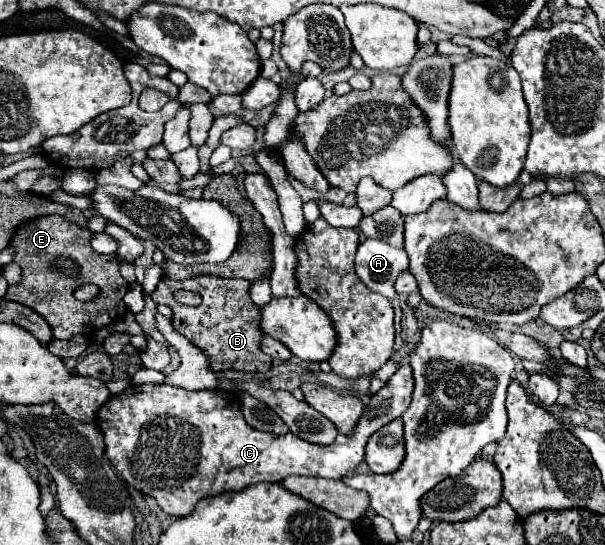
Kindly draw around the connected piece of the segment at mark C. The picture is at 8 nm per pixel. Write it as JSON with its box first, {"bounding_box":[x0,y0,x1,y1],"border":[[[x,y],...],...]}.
{"bounding_box":[96,365,414,517],"border":[[[410,365],[398,367],[398,371],[386,381],[386,385],[374,393],[364,407],[362,417],[358,419],[354,431],[350,435],[338,435],[334,445],[318,447],[314,443],[306,443],[300,437],[286,435],[270,435],[246,425],[240,399],[236,393],[226,393],[222,389],[204,389],[204,391],[186,391],[172,385],[130,385],[118,395],[112,395],[96,415],[96,425],[104,435],[106,457],[118,469],[126,483],[130,483],[136,491],[150,495],[158,501],[160,509],[174,517],[186,517],[194,509],[196,501],[218,495],[224,491],[240,491],[254,483],[278,483],[290,475],[306,475],[306,477],[324,477],[324,479],[342,479],[350,469],[354,469],[364,459],[364,447],[368,437],[384,427],[386,423],[398,419],[410,405],[414,389],[412,369]]]}

